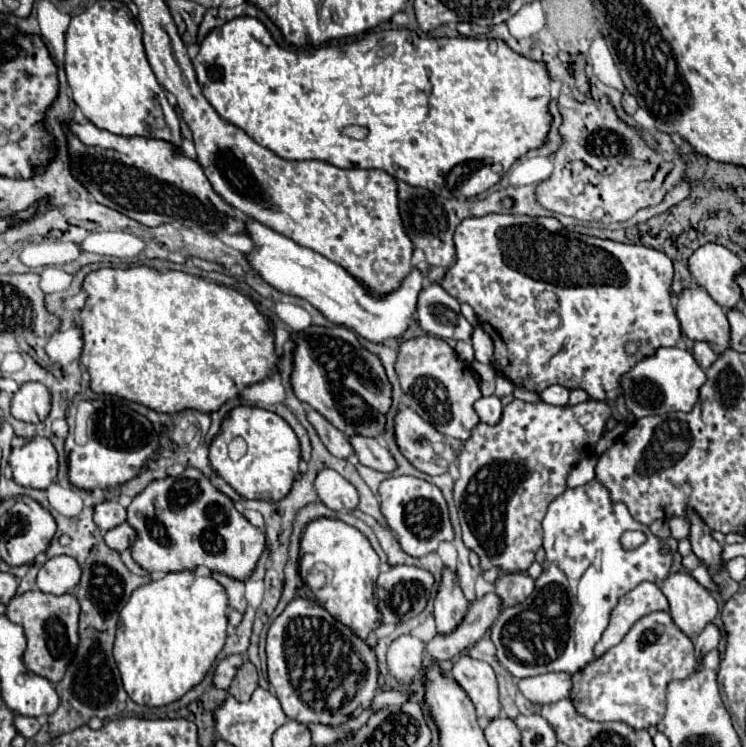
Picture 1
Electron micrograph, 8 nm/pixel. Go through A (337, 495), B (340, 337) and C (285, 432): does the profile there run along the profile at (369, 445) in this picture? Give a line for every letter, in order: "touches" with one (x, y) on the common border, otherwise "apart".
A: apart
B: touches (364, 435)
C: apart

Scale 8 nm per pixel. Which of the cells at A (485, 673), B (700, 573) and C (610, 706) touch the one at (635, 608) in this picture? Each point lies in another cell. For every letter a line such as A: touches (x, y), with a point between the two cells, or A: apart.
A: apart
B: apart
C: touches (630, 628)

